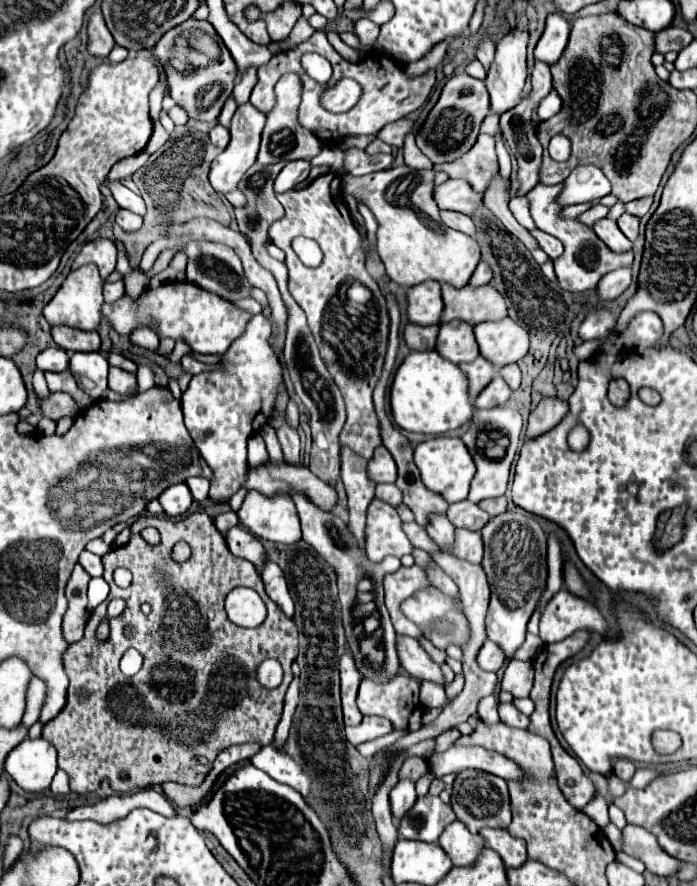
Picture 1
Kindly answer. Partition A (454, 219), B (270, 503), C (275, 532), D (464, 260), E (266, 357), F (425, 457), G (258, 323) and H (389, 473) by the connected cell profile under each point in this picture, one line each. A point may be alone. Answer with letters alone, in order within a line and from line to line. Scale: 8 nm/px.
A
B C
D
E G
F
H

